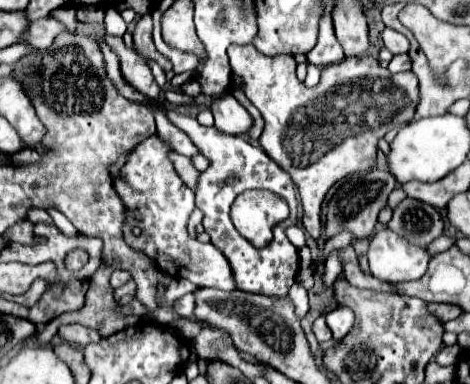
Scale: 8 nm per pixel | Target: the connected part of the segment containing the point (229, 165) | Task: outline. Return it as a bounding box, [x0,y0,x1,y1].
[166,109,300,295]

